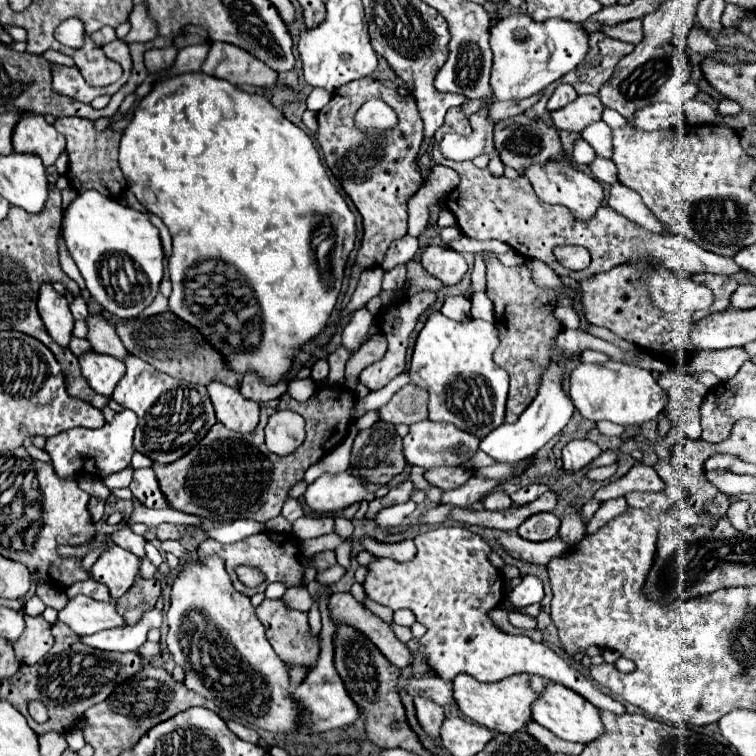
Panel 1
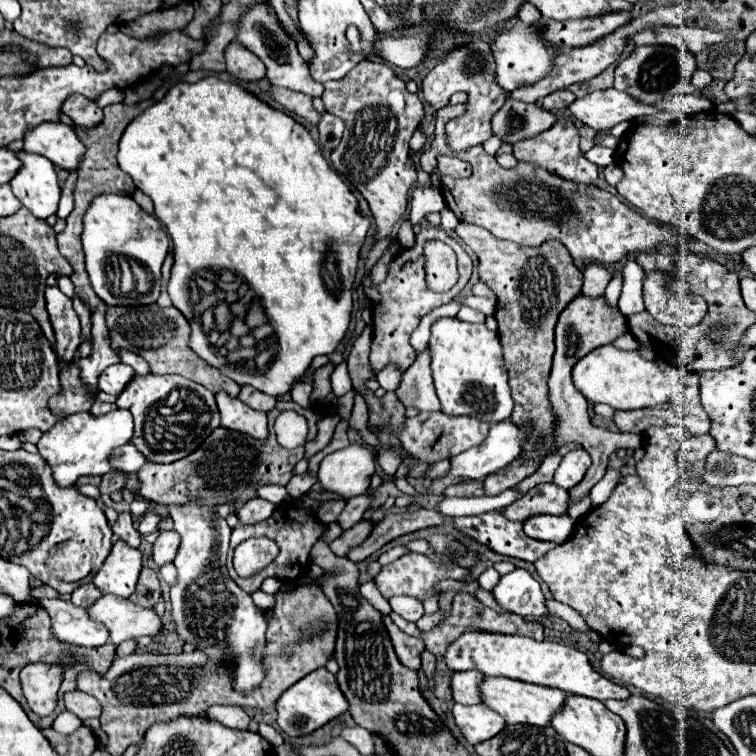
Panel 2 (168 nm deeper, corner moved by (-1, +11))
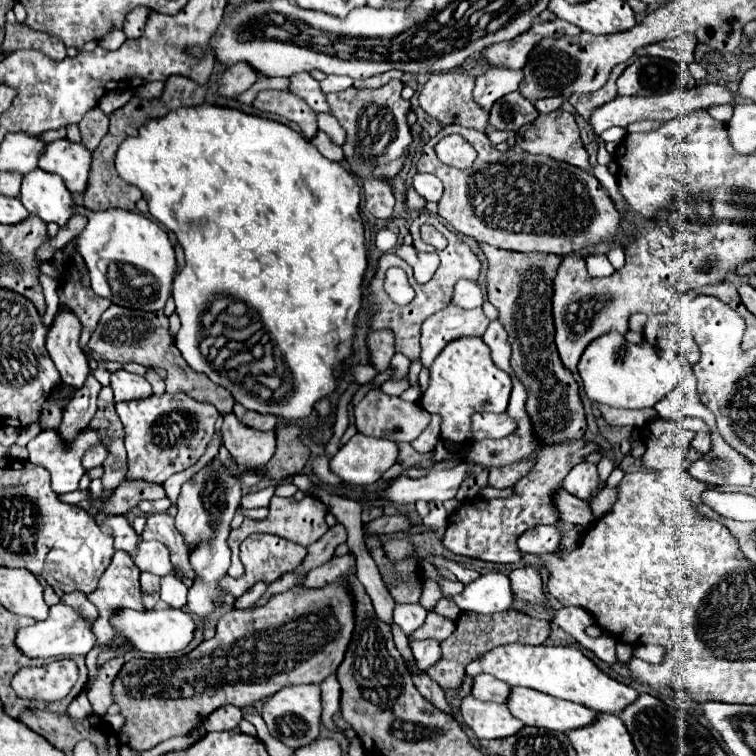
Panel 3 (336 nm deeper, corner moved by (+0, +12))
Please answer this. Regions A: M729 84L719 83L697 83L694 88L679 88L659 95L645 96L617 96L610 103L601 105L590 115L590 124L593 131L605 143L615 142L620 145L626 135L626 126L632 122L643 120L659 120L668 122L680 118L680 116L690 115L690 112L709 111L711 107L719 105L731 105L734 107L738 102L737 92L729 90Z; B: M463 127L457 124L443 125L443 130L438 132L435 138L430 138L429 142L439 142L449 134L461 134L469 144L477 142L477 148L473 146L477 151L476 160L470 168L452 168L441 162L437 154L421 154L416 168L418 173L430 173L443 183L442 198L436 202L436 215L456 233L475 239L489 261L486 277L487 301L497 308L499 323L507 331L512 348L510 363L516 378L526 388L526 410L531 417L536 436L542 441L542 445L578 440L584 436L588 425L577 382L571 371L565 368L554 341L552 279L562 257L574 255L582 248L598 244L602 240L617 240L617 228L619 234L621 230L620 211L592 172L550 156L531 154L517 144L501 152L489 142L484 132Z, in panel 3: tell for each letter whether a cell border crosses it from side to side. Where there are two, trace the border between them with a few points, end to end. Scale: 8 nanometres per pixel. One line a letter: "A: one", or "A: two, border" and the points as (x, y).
A: two, border (624, 127), (609, 127), (598, 136)
B: two, border (479, 244), (483, 242), (507, 250), (520, 252), (538, 251), (555, 253), (562, 256)

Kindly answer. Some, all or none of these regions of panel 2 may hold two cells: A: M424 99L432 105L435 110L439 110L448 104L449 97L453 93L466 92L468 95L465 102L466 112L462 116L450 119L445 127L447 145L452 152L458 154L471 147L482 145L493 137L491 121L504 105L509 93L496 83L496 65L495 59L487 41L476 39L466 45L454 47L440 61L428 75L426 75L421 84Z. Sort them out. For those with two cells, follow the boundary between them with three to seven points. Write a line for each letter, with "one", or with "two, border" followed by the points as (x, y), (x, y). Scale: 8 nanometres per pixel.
A: one

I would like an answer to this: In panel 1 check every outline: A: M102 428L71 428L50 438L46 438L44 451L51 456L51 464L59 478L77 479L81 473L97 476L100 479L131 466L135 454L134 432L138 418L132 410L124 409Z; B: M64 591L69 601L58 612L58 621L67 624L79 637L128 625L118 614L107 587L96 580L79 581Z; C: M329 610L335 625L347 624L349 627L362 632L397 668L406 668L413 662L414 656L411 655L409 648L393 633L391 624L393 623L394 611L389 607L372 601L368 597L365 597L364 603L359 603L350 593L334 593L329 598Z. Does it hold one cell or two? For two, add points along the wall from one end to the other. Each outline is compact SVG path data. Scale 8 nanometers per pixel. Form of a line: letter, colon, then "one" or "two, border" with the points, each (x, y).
A: one
B: two, border (69, 599), (72, 596), (84, 594), (99, 601), (110, 601)
C: two, border (364, 603), (370, 611), (390, 625)

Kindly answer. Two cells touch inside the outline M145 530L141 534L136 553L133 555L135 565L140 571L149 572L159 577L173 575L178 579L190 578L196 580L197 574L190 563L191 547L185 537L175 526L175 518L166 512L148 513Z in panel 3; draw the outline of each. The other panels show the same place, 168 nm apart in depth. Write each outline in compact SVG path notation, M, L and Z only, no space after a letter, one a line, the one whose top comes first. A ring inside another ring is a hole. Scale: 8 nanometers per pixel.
M166 512L148 513L146 515L145 530L141 540L159 541L167 548L172 564L170 575L178 579L190 578L196 580L197 574L190 563L191 547L185 537L175 526L175 518Z
M141 540L138 542L136 553L132 558L140 571L149 572L159 577L168 576L172 572L167 548L159 541Z

